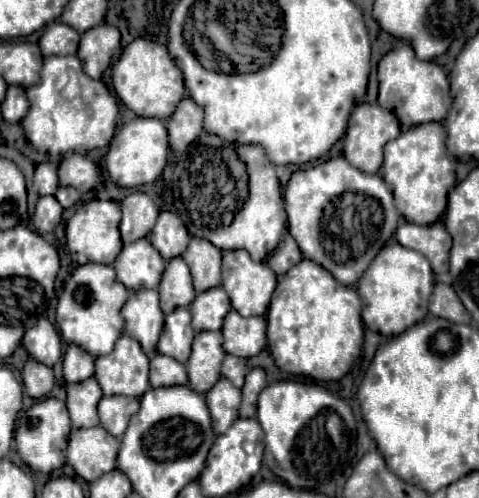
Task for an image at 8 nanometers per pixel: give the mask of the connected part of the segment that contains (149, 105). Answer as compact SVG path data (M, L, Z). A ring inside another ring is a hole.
M137 38L129 46L125 46L121 58L113 66L113 88L119 100L137 116L159 120L167 120L175 112L179 100L185 96L181 70L169 56L167 48L145 38Z

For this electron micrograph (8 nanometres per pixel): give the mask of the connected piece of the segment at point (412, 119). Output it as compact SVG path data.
M409 44L397 46L381 58L377 66L377 80L379 80L379 106L395 112L395 116L401 122L401 128L433 120L441 122L447 116L452 103L447 74L435 62L417 60Z

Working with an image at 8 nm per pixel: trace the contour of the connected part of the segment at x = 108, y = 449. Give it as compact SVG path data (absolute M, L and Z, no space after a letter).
M97 426L97 428L77 428L77 430L71 430L69 446L67 446L67 462L75 468L75 474L81 476L87 482L97 480L105 472L111 472L115 468L117 452L119 452L119 438L111 436L101 426Z

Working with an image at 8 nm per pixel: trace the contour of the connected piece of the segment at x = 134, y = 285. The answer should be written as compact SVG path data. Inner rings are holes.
M141 238L121 250L113 268L117 272L117 280L131 290L157 288L165 270L165 260L161 260L161 254L147 238Z

